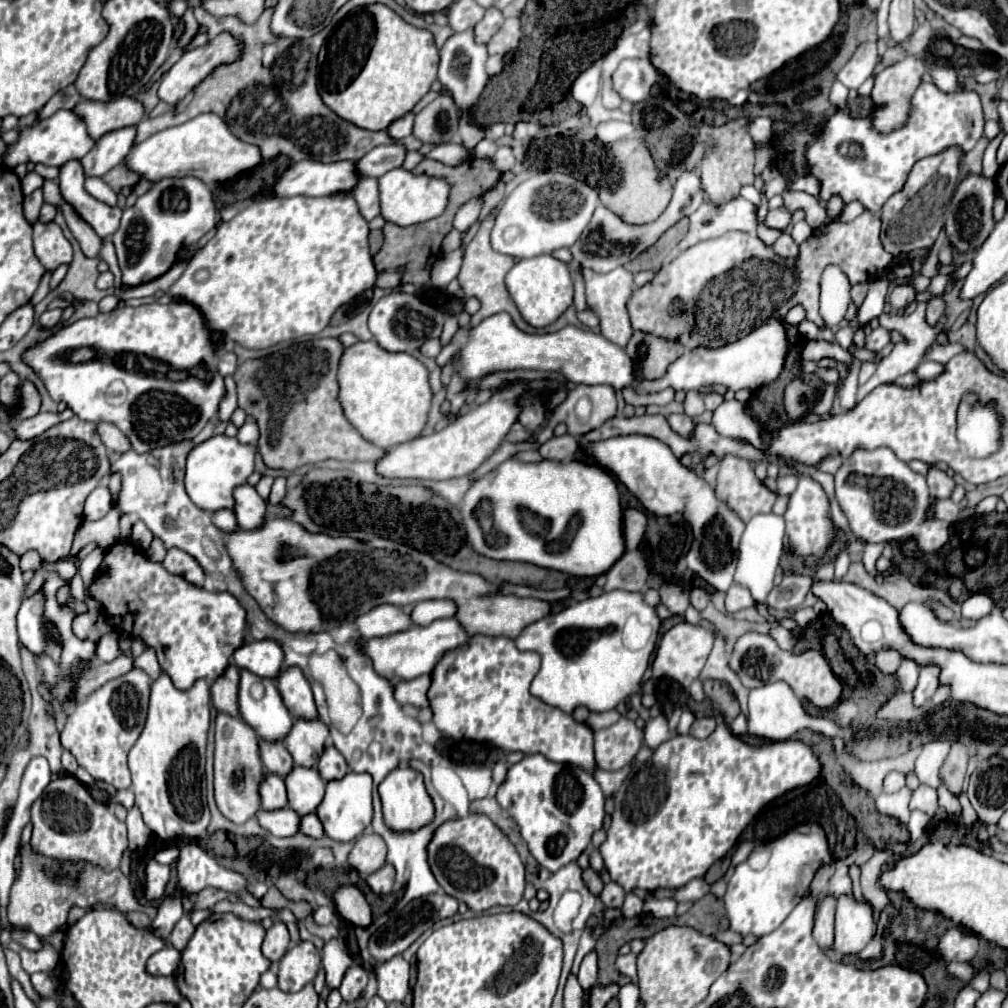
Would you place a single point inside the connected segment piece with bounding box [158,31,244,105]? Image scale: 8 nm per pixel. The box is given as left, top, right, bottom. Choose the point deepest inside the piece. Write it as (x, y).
(194, 66)

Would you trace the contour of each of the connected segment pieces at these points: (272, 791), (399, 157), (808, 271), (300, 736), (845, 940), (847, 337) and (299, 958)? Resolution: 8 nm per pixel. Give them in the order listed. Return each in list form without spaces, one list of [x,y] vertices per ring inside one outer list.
[[[268,775],[260,785],[260,797],[262,797],[262,809],[264,811],[276,811],[284,809],[286,803],[286,785],[284,779],[278,775]]]
[[[380,145],[368,151],[362,159],[354,163],[354,171],[358,177],[382,177],[386,171],[400,167],[406,151],[400,145]]]
[[[864,211],[862,215],[858,215],[858,217],[856,217],[854,221],[850,221],[850,223],[842,223],[840,219],[834,219],[834,221],[830,221],[830,223],[824,225],[824,231],[814,231],[804,243],[800,243],[798,259],[782,259],[780,255],[772,253],[772,249],[770,249],[768,245],[764,245],[762,239],[758,239],[757,225],[756,231],[740,231],[740,229],[734,229],[734,231],[728,231],[726,235],[722,235],[722,237],[698,241],[698,245],[694,245],[694,247],[682,251],[676,259],[672,259],[670,263],[666,263],[666,265],[656,273],[656,277],[654,277],[652,283],[648,283],[648,285],[644,285],[644,287],[640,287],[640,289],[636,289],[636,291],[632,293],[632,299],[628,301],[628,313],[630,313],[632,327],[634,327],[636,331],[650,333],[650,335],[656,335],[656,337],[678,339],[678,341],[680,341],[684,347],[688,347],[688,349],[694,349],[694,347],[700,347],[700,345],[702,345],[702,347],[716,349],[716,347],[722,347],[722,345],[726,345],[726,343],[738,341],[740,337],[748,335],[750,331],[754,331],[756,327],[760,327],[762,323],[766,323],[768,319],[786,317],[786,313],[788,313],[794,305],[802,305],[804,311],[806,311],[806,319],[810,319],[810,321],[814,321],[818,327],[822,327],[824,321],[822,321],[822,317],[820,317],[820,313],[818,313],[818,295],[820,295],[820,277],[822,277],[822,271],[824,271],[826,265],[838,265],[838,267],[846,273],[850,285],[866,283],[872,275],[884,277],[884,275],[890,271],[890,267],[892,267],[892,255],[882,247],[882,241],[880,241],[880,225],[882,225],[882,223],[880,223],[880,213],[872,213],[872,211]]]
[[[296,719],[294,727],[284,739],[284,745],[298,767],[316,767],[322,751],[326,749],[328,733],[328,727],[318,719]]]
[[[842,895],[836,905],[836,939],[834,951],[840,955],[860,953],[874,937],[872,907],[858,905],[852,897]]]
[[[842,325],[842,327],[836,331],[836,343],[838,343],[840,347],[844,347],[844,349],[850,347],[852,337],[854,337],[854,329],[848,327],[848,325]]]
[[[302,941],[286,951],[278,965],[278,987],[294,993],[308,985],[320,969],[320,953],[310,941]]]

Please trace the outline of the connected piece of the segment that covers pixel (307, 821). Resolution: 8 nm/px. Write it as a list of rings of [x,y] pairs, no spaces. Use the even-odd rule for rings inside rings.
[[[310,813],[310,815],[304,815],[302,817],[302,823],[300,823],[300,831],[312,839],[322,839],[324,837],[324,829],[322,829],[322,823],[320,819]]]

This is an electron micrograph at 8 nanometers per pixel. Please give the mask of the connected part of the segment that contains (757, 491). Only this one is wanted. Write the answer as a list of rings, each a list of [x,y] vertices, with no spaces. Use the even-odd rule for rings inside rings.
[[[726,455],[720,461],[720,471],[716,477],[716,495],[742,521],[748,521],[756,513],[770,513],[778,497],[754,475],[750,461],[734,455]]]

